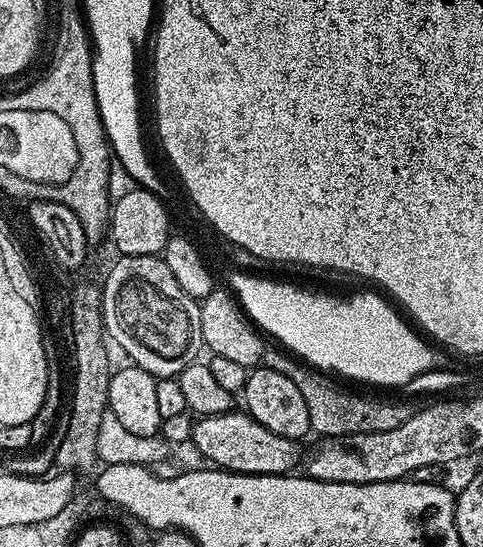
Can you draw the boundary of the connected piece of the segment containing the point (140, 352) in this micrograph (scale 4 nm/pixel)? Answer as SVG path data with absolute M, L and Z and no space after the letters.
M118 256L116 260L101 290L101 315L108 340L114 346L117 344L132 364L154 377L176 377L203 353L198 298L179 287L160 256Z

